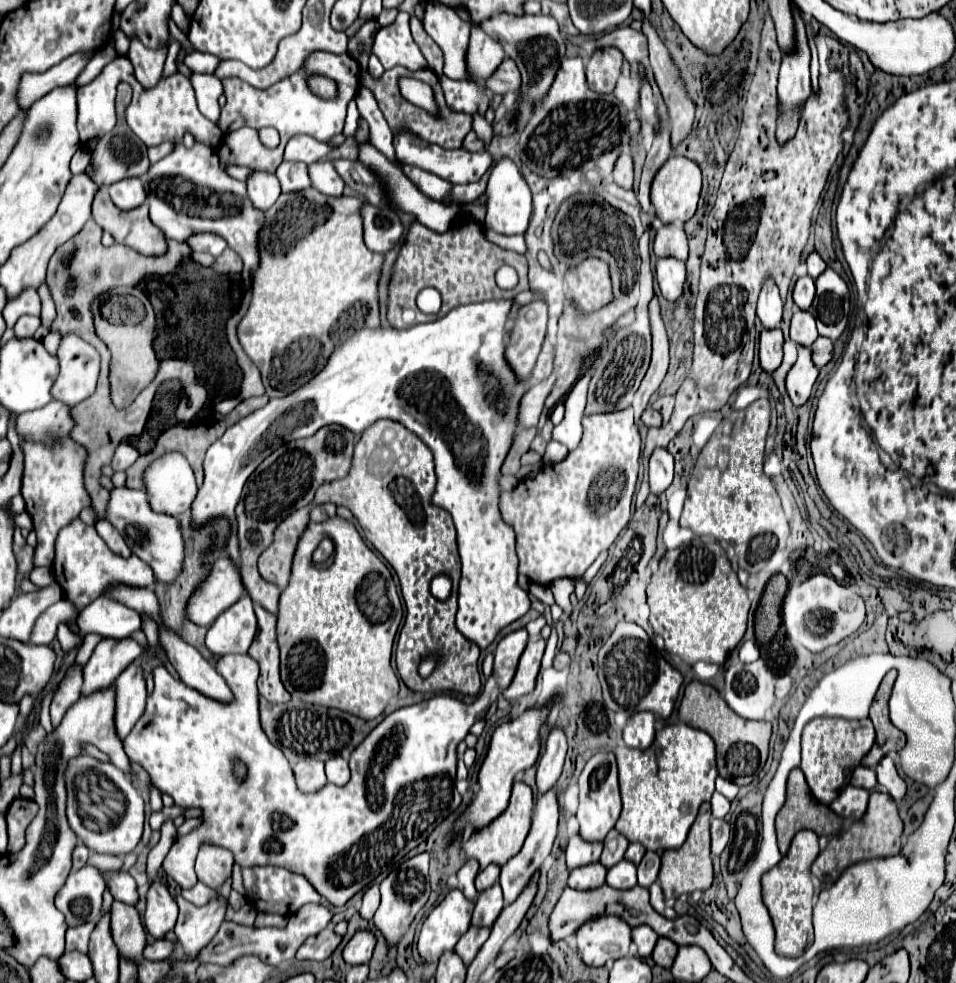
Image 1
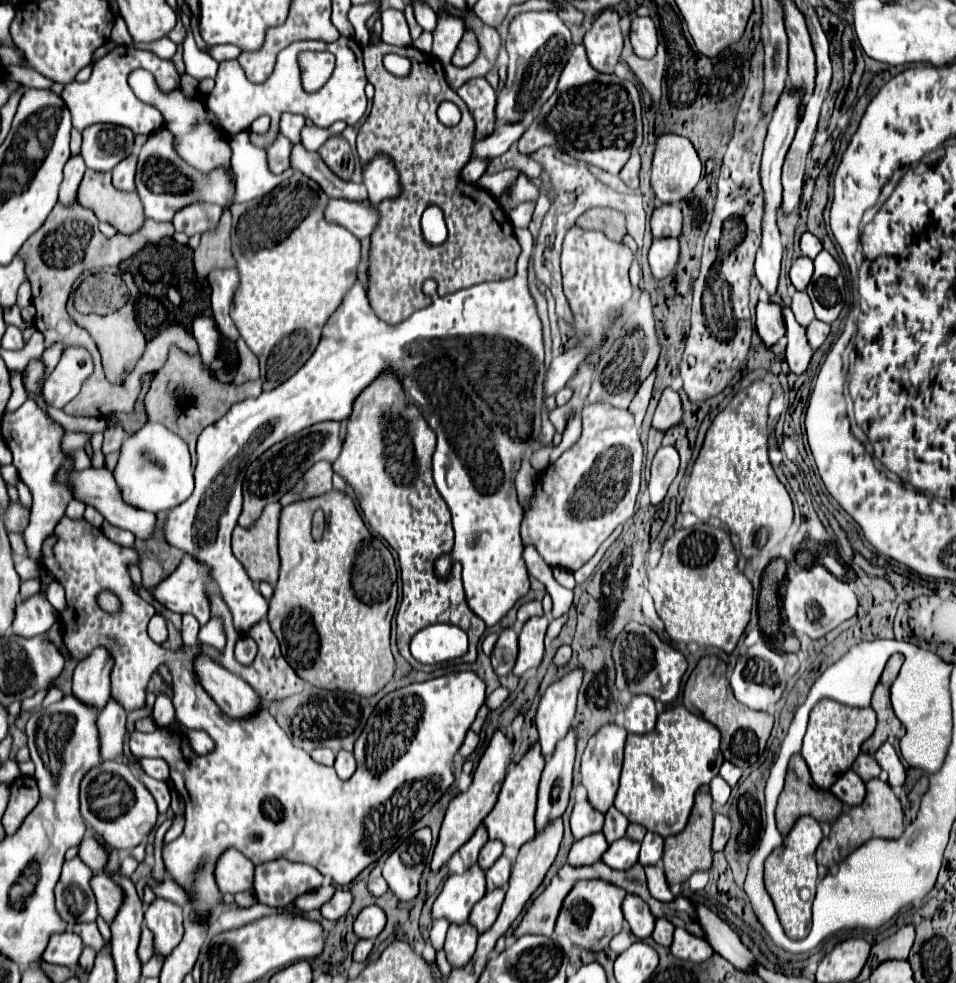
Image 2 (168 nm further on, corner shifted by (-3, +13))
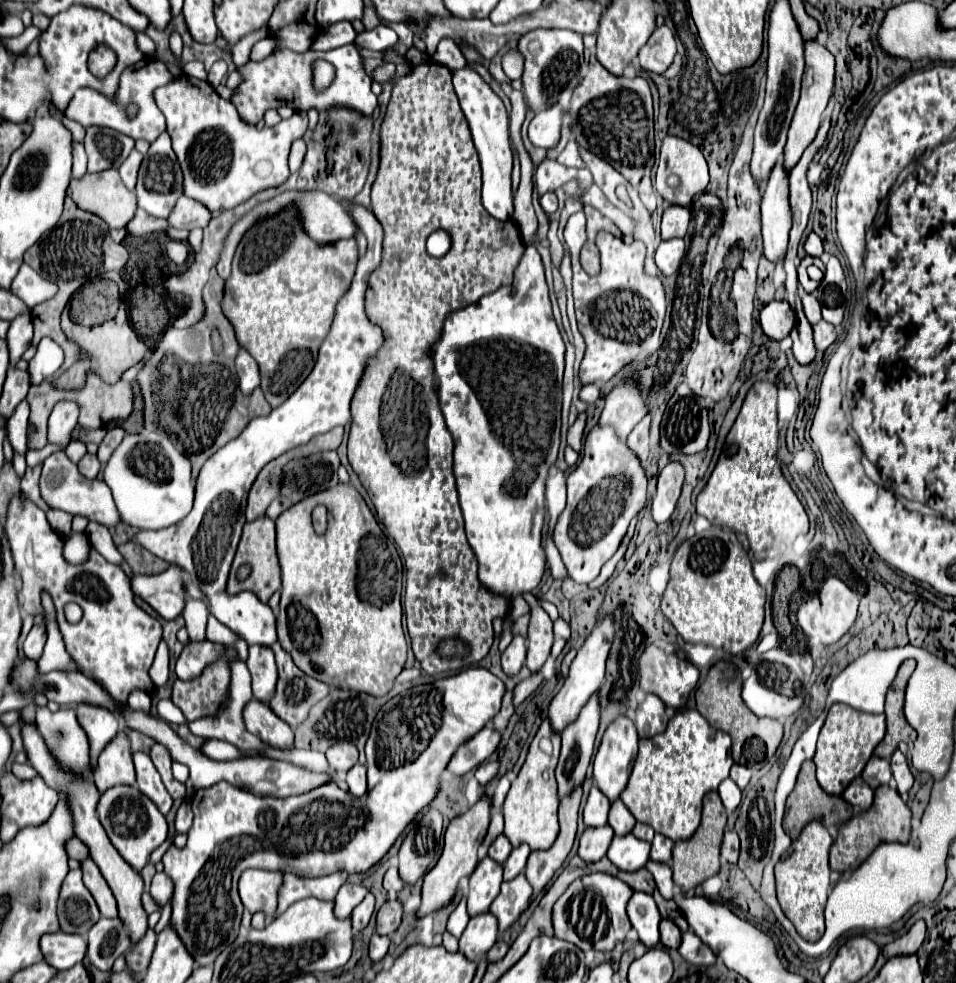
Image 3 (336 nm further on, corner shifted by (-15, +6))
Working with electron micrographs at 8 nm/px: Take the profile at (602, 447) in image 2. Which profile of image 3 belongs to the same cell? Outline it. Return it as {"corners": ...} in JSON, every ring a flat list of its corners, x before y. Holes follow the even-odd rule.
{"corners":[[594,427,586,437,580,463,566,479,568,503,554,529,556,547,572,581,590,583,598,577,602,565,614,555,626,535,630,519,644,507,646,485,644,467,626,443,610,427]]}

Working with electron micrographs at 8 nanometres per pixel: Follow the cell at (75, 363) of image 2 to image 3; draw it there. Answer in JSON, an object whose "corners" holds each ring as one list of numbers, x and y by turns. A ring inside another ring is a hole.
{"corners":[[72,401,56,403,48,419,48,443,64,449,70,443,70,435,76,423,78,423,78,405]]}

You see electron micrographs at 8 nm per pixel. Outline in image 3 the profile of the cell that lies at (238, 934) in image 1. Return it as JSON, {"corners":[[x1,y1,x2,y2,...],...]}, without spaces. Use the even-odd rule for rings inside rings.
{"corners":[[368,893,368,895,364,897,364,901,352,911,350,919,352,919,352,929,354,929,354,933,362,931,362,929,368,925,370,917,372,917,372,913,374,913,374,903,376,903,374,895]]}

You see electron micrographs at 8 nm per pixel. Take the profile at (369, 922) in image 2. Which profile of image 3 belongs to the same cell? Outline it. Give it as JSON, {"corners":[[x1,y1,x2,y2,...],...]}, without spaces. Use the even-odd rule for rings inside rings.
{"corners":[[390,897,376,915,376,929,380,935,390,935,398,929,402,919,402,903,396,897]]}

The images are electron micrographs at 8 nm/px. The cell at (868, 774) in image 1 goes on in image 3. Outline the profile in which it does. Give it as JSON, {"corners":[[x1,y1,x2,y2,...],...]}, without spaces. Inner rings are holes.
{"corners":[[872,755,870,761,866,763,864,771,862,771,862,779,864,779,872,789,876,789,876,787,880,787,880,785,884,785,884,783,890,783,890,779,892,779,890,761]]}

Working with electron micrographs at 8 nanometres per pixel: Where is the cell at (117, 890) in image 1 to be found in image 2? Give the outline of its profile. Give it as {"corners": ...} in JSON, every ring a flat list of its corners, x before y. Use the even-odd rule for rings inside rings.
{"corners":[[86,836,80,844,80,852,78,856,84,860,86,866,90,866,94,872,104,870,104,864,108,862,108,850,104,848,104,844,100,844,94,836]]}

